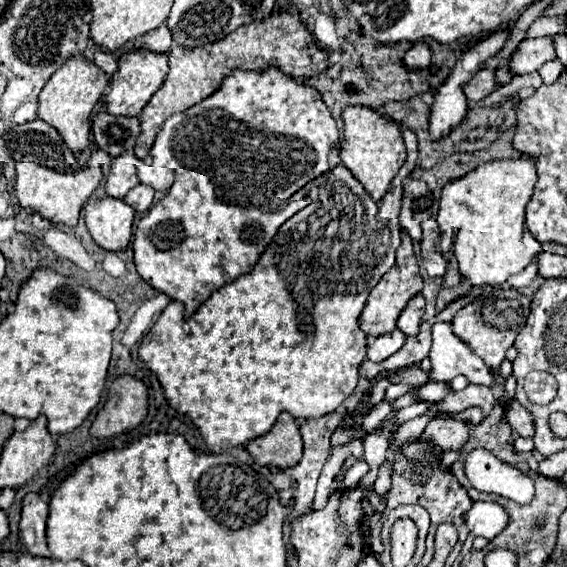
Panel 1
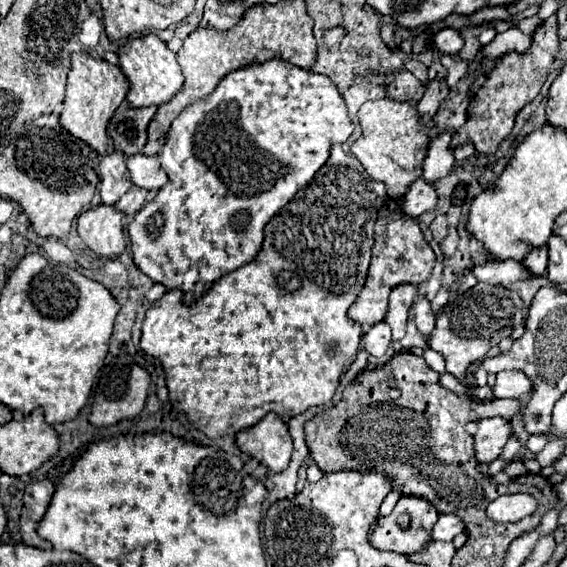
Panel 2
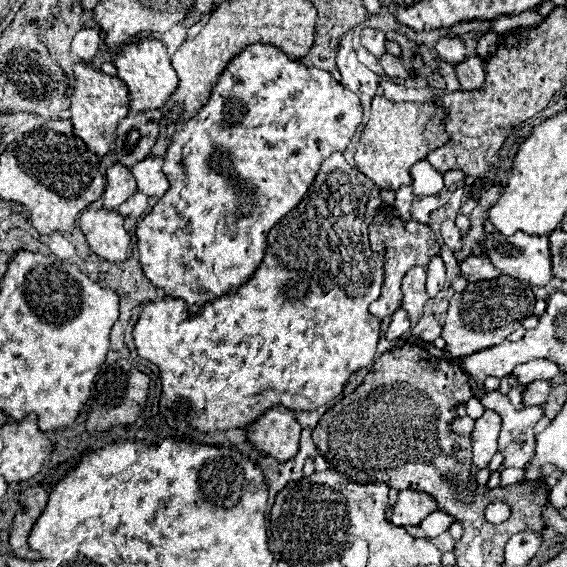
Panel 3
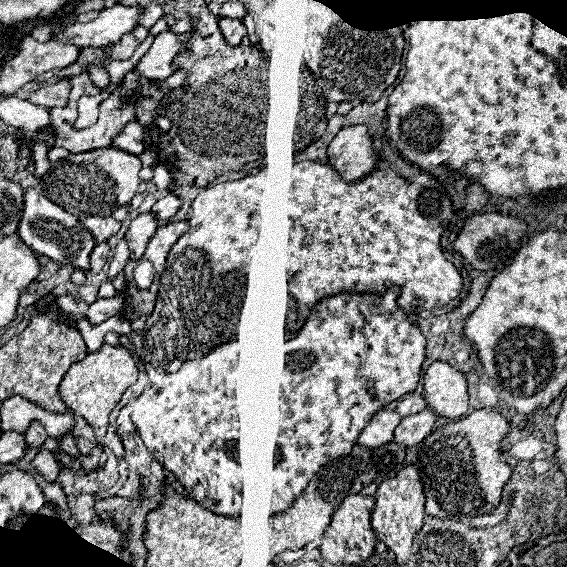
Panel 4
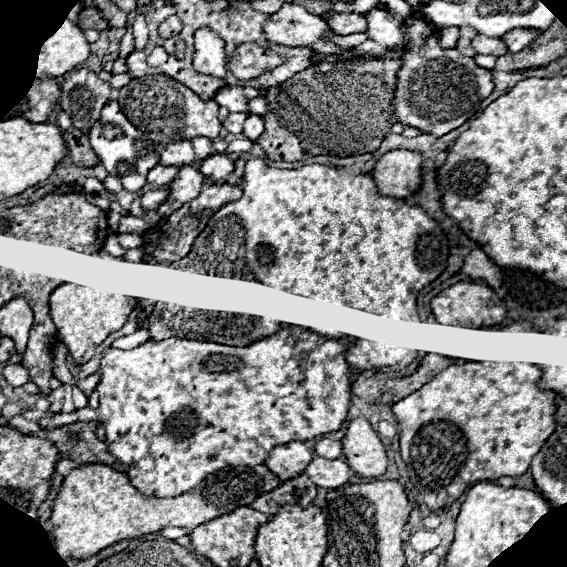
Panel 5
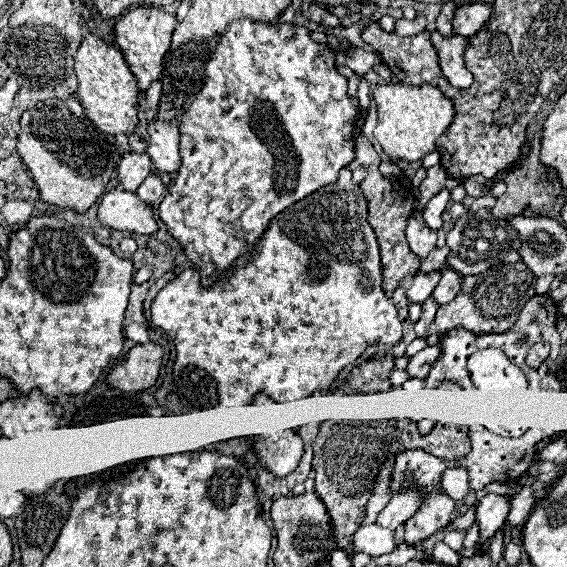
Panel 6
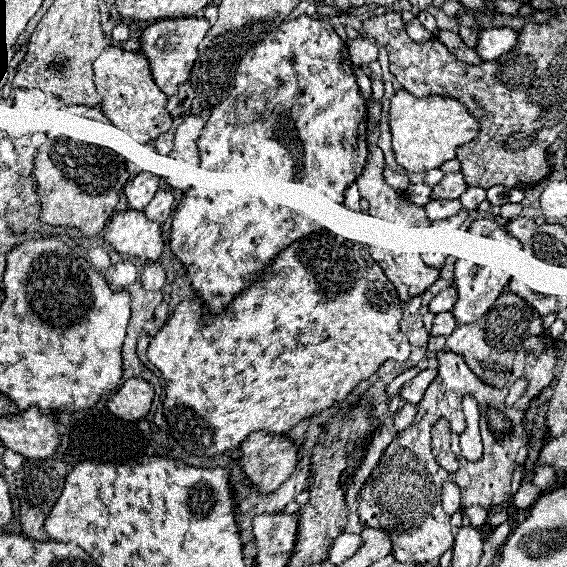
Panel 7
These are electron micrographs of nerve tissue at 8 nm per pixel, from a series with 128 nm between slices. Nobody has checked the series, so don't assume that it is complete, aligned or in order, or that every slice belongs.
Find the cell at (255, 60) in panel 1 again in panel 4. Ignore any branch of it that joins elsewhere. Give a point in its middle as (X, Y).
(186, 543)

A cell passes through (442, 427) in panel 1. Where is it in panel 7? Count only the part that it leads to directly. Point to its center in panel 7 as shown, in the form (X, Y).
(277, 530)

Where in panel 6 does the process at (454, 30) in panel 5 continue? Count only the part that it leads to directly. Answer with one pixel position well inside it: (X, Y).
(342, 565)

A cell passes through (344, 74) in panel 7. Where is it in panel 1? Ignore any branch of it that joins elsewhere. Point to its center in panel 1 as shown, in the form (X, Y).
(221, 165)

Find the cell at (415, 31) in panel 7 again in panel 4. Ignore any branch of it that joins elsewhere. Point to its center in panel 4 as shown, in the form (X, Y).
(44, 461)

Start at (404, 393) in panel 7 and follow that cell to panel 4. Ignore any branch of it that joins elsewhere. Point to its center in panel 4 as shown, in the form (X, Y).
(131, 138)

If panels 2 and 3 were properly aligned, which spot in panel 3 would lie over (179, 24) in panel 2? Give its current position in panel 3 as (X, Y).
(176, 29)

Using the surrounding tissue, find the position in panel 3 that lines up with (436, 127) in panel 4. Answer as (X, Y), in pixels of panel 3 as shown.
(210, 486)

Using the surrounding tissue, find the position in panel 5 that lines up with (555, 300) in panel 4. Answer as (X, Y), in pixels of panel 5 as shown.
(491, 413)

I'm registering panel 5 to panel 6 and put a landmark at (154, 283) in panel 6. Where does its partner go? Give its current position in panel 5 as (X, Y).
(383, 378)

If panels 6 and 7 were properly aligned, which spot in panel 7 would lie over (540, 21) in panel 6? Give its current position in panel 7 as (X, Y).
(558, 57)

